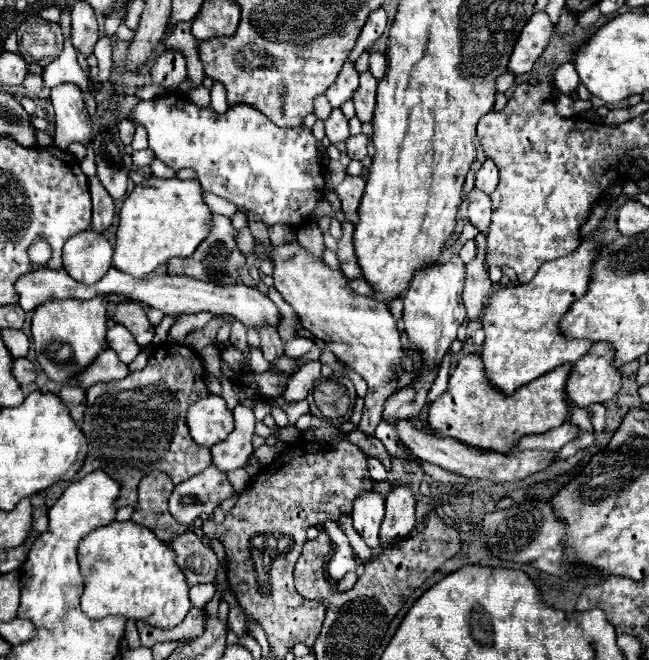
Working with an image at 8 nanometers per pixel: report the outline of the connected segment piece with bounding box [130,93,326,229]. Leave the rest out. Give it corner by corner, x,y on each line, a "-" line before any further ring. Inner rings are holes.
166,93
166,95
160,95
160,97
156,97
156,99
152,99
152,101
140,101
140,103
132,109
130,117
132,117
134,123
142,123
142,125
146,127
146,131
148,131
148,145
150,145
150,149
156,153
156,159
160,159
162,163
166,163
166,165
172,167
174,171
194,169
196,175
198,175
198,179
200,179
200,183
202,183
202,187
204,187
204,191
210,191
210,193
214,193
214,195
218,195
218,197
224,197
224,199
228,199
230,203
234,203
234,205
238,205
238,207
242,207
242,209
246,209
246,211
256,213
264,225
284,225
284,227
290,227
290,229
300,229
300,227
304,227
306,223
312,221
318,203
324,199
326,177
324,177
324,169
322,169
320,159
318,159
316,139
314,139
314,135
312,135
312,129
308,129
308,127
294,127
294,129
292,129
292,127
278,127
278,125
274,125
264,113
260,113
260,111
256,111
254,107
248,107
248,105
230,107
224,115
220,115
220,113
216,113
212,107
200,107
200,105
192,103
192,101
190,101
186,95
182,95
182,93

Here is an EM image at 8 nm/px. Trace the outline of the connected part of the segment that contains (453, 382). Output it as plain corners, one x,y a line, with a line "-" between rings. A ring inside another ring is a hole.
476,353
464,355
458,361
454,373
450,375
446,391
432,403
428,423
442,437
456,437
462,443
476,445
480,449
510,453
512,443
516,443
520,435
546,433
566,421
566,413
570,407
566,395
566,381
570,371
572,363
564,363
544,373
542,377
530,381
528,385
522,385
512,395
504,395
488,381
482,357

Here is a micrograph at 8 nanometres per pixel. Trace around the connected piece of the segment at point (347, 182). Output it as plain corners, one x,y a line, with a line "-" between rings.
348,175
334,189
342,201
342,211
344,211
346,219
354,225
358,223
358,207
360,207
360,199
364,195
364,189
366,189
366,181
362,177
352,177
352,175

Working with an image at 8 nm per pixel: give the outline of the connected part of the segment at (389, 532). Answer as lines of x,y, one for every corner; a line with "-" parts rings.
406,485
392,487
386,495
386,515
382,521
382,545
398,541
412,533
416,525
416,499
414,491

